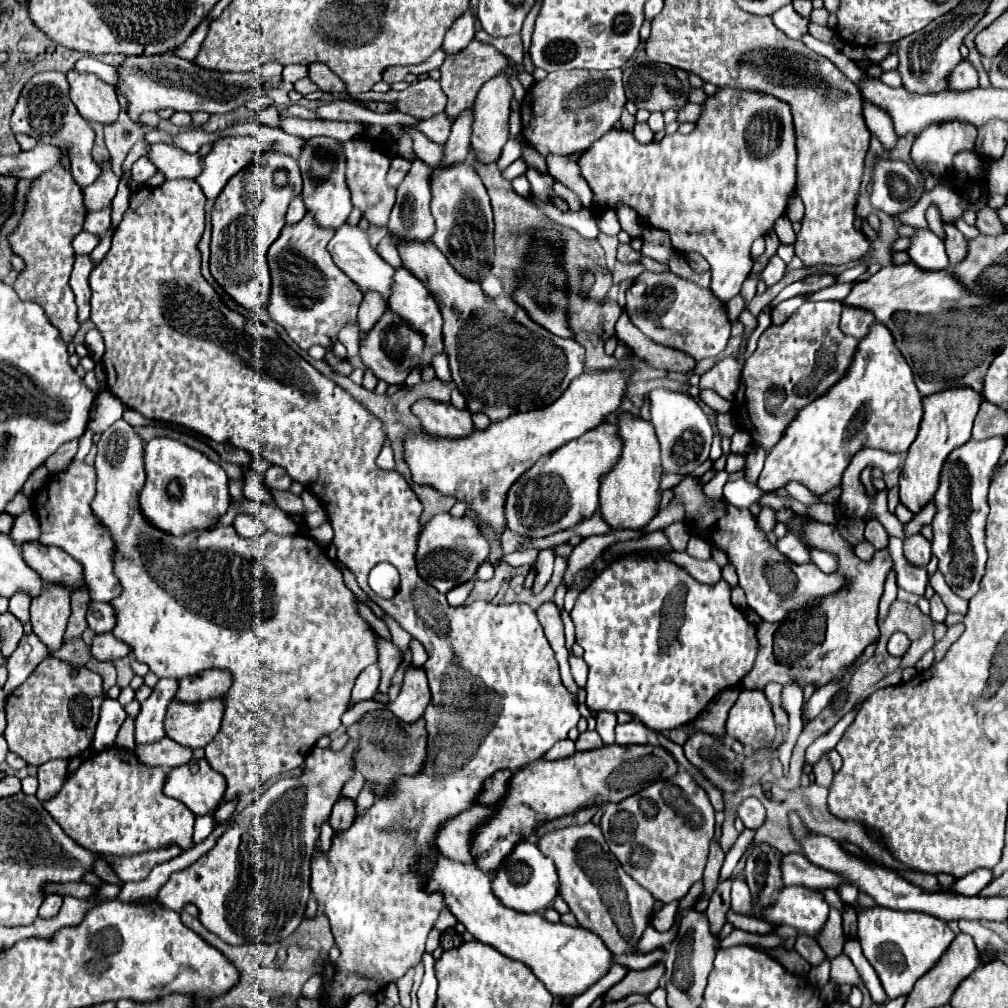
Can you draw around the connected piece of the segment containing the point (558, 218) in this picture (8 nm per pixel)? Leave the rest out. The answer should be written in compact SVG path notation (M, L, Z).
M547 205L543 211L545 211L545 215L549 219L553 219L559 225L565 225L565 227L577 231L585 239L597 239L597 235L599 235L599 227L597 227L597 221L595 221L591 209L581 209L577 213L571 213L571 211L563 213L557 207Z

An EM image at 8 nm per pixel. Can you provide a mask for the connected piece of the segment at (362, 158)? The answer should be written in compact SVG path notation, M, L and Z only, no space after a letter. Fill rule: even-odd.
M349 139L343 143L343 157L347 163L345 183L351 191L351 203L361 211L361 217L369 221L369 225L387 227L389 213L395 205L395 189L387 183L385 175L389 171L389 159L385 155L385 147L381 141L365 141L365 139Z

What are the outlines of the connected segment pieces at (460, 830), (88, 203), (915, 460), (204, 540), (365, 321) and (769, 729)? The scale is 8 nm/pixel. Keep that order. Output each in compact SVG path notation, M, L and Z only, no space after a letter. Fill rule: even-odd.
M473 805L473 809L465 809L453 819L445 821L445 825L441 825L435 835L435 847L445 853L445 857L453 857L455 861L473 861L469 839L473 835L473 829L481 825L491 811L493 807Z
M103 161L101 165L101 175L99 179L83 189L83 197L85 197L85 207L87 211L99 211L103 207L109 207L115 193L117 193L117 185L119 185L119 177L111 171L111 161Z
M947 389L929 397L923 397L923 421L917 439L907 451L907 459L899 477L899 499L911 511L919 513L933 497L939 487L939 473L955 447L965 445L971 439L973 419L979 411L981 395L973 389Z
M119 419L107 431L103 431L103 435L97 443L95 469L97 469L97 495L91 503L91 509L101 519L101 523L111 531L111 535L115 539L115 545L117 545L115 575L119 577L119 581L123 585L123 593L111 601L111 605L117 613L117 625L115 625L113 633L121 641L125 641L133 649L133 655L137 655L139 661L147 663L149 669L157 677L181 679L181 677L195 675L197 671L205 671L205 669L225 669L231 673L231 679L233 679L231 687L227 689L227 693L221 695L223 705L225 705L221 729L219 729L217 737L205 745L207 763L227 779L227 791L223 795L223 803L233 801L245 793L259 789L271 777L277 777L277 775L287 773L291 769L303 767L305 757L313 749L317 739L323 735L329 735L331 731L335 731L339 727L341 715L349 707L349 693L353 689L357 675L365 667L369 667L371 663L377 661L377 635L375 635L373 627L359 615L357 599L355 599L353 591L345 585L343 571L339 569L339 563L331 561L325 555L325 551L315 543L315 539L305 537L305 535L283 537L283 535L275 535L271 531L265 531L257 539L241 539L233 527L219 527L219 529L211 529L209 533L189 533L185 537L173 537L173 535L161 533L159 529L151 529L151 525L145 521L145 517L141 515L139 505L137 505L137 497L139 497L143 483L145 483L143 439L123 419Z
M365 293L365 299L359 307L359 343L363 341L367 329L373 329L373 325L377 323L377 319L381 319L383 309L381 309L381 301L377 301L377 297L373 297L373 293Z
M743 689L729 711L727 733L741 741L743 745L757 751L763 747L771 747L775 743L775 731L777 727L773 721L773 711L765 695L759 689L755 691ZM759 731L765 731L763 741L759 741L757 737Z

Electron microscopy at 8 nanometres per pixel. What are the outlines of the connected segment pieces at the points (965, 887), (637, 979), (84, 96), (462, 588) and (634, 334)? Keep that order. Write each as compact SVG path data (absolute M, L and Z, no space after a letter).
M977 869L973 873L967 873L965 877L957 879L953 885L941 887L941 889L949 891L949 893L965 895L965 897L975 897L975 895L979 895L979 891L983 887L987 887L989 881L991 881L991 871L989 869Z
M661 961L643 971L629 971L625 975L625 979L621 979L617 985L613 985L607 991L605 1001L615 1001L615 999L627 997L631 993L639 993L639 995L647 997L651 991L655 991L659 987L663 973L665 973L665 965Z
M71 69L67 73L71 99L87 121L97 121L101 125L109 125L117 119L121 107L117 101L115 87L107 85L93 73L79 73Z
M471 581L469 583L465 583L465 585L457 585L457 589L451 589L449 593L447 593L447 601L449 601L449 605L453 605L453 607L463 607L465 605L465 599L469 597L469 593L471 593Z
M623 315L617 321L617 335L621 341L625 341L645 363L649 363L655 369L663 371L679 371L679 373L689 373L695 367L695 359L689 357L687 353L681 353L677 349L669 349L663 345L653 343L647 339L627 317Z

